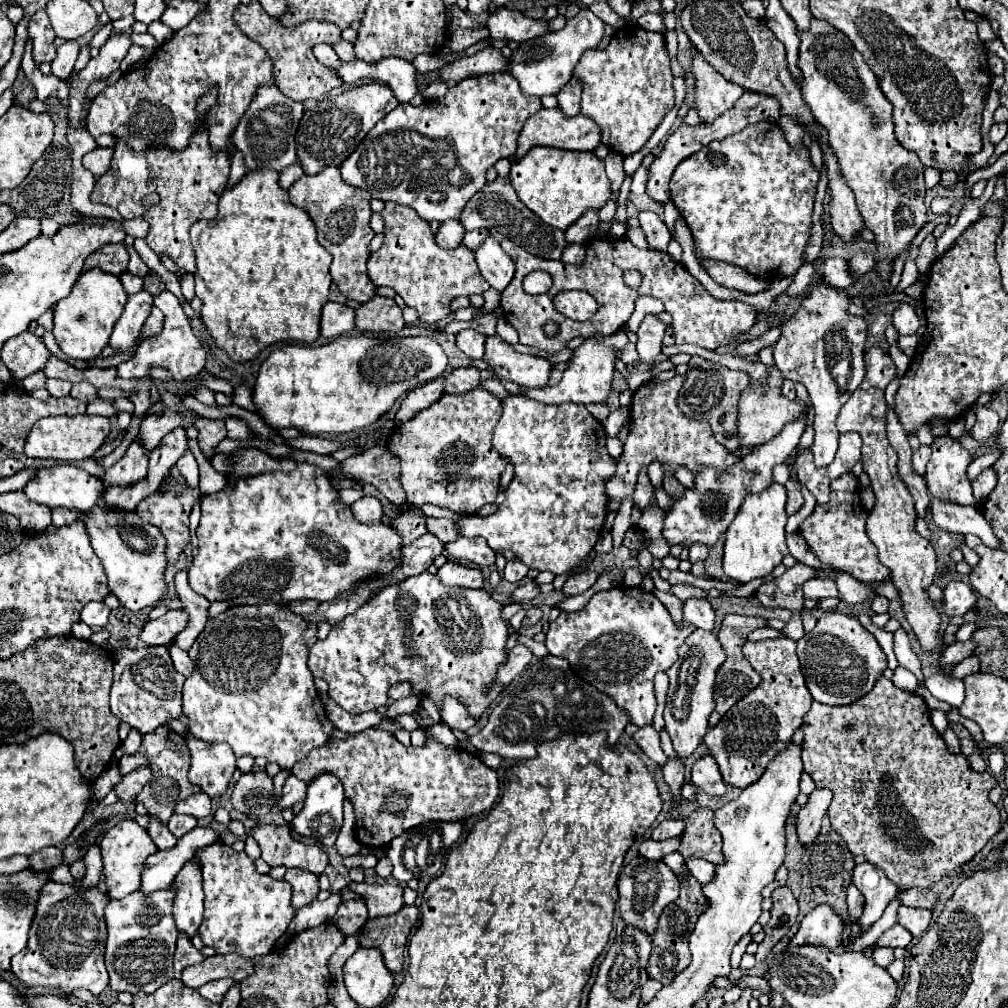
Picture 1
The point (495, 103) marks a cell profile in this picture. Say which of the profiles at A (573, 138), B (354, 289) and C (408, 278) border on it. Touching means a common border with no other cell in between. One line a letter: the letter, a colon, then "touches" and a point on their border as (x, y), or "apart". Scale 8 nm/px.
A: touches (520, 132)
B: touches (352, 184)
C: touches (410, 207)

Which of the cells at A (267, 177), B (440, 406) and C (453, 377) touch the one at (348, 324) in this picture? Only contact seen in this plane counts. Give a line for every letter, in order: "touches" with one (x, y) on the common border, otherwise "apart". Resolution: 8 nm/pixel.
A: touches (320, 318)
B: apart
C: apart

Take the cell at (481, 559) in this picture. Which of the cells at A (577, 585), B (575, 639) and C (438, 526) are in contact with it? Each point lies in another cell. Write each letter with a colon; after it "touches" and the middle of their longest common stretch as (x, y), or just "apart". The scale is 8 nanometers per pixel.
A: apart
B: apart
C: touches (452, 540)

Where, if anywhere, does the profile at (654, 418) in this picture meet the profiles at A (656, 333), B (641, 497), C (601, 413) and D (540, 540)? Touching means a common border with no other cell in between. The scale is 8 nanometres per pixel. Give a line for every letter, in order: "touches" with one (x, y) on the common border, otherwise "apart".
A: apart
B: touches (636, 481)
C: apart
D: touches (608, 478)

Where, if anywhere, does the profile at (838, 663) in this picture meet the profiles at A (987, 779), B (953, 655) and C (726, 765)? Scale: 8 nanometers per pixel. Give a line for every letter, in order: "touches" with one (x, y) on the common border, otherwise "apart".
A: touches (849, 703)
B: apart
C: touches (802, 673)

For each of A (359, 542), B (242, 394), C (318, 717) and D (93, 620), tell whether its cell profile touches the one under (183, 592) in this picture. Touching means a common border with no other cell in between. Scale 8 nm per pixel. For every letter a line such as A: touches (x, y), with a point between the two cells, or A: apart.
A: touches (195, 591)
B: apart
C: touches (198, 635)
D: apart

